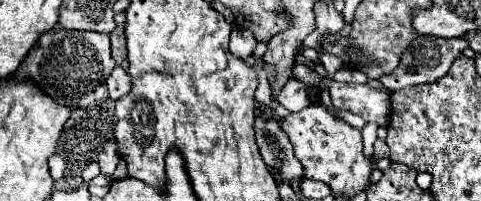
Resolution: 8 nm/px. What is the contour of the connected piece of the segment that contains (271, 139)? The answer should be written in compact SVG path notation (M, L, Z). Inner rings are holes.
M257 117L255 135L263 161L269 167L269 171L277 169L281 173L281 179L287 183L303 177L303 165L299 163L299 159L295 159L291 141L273 119L263 121Z

